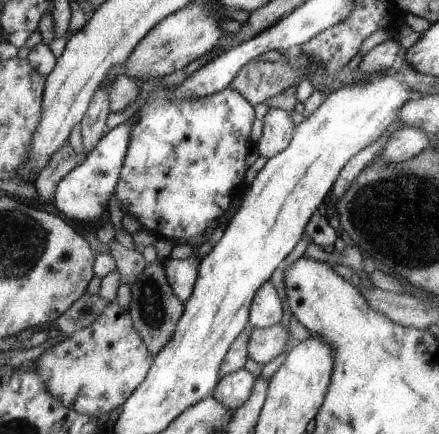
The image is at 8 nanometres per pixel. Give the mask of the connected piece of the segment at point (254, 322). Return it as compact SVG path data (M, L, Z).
M268 281L255 292L254 302L250 308L249 327L265 329L278 325L282 316L282 300L276 294L271 281Z

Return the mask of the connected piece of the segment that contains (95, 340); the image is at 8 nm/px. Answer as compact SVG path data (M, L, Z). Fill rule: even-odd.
M114 300L104 307L99 318L46 349L34 362L38 365L37 372L43 383L64 406L77 413L98 418L127 402L135 388L146 378L154 357L135 327L131 313Z

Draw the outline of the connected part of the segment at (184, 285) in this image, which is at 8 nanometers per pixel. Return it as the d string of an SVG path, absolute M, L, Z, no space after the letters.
M197 246L193 254L187 259L166 258L160 261L165 268L167 280L175 295L184 303L194 292L195 280L198 278L198 268L202 259L196 257Z

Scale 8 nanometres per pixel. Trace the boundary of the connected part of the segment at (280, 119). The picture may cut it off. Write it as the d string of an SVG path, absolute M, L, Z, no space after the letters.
M272 107L263 119L263 133L254 147L260 156L272 158L281 153L293 137L295 124L292 122L290 112Z

